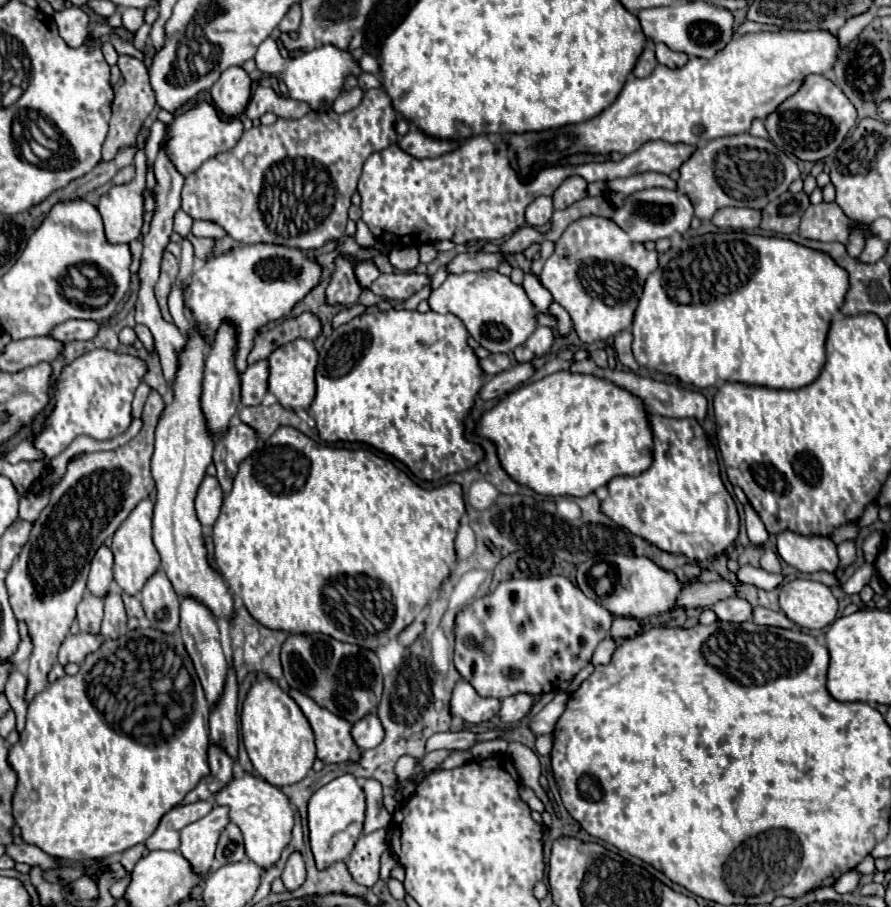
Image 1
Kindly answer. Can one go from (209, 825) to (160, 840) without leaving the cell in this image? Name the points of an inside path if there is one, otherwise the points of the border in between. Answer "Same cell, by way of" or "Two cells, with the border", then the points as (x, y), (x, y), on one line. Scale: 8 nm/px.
Two cells, with the border (178, 851), (181, 844), (180, 830), (188, 826), (188, 824), (197, 822), (200, 818), (207, 816), (215, 805)

